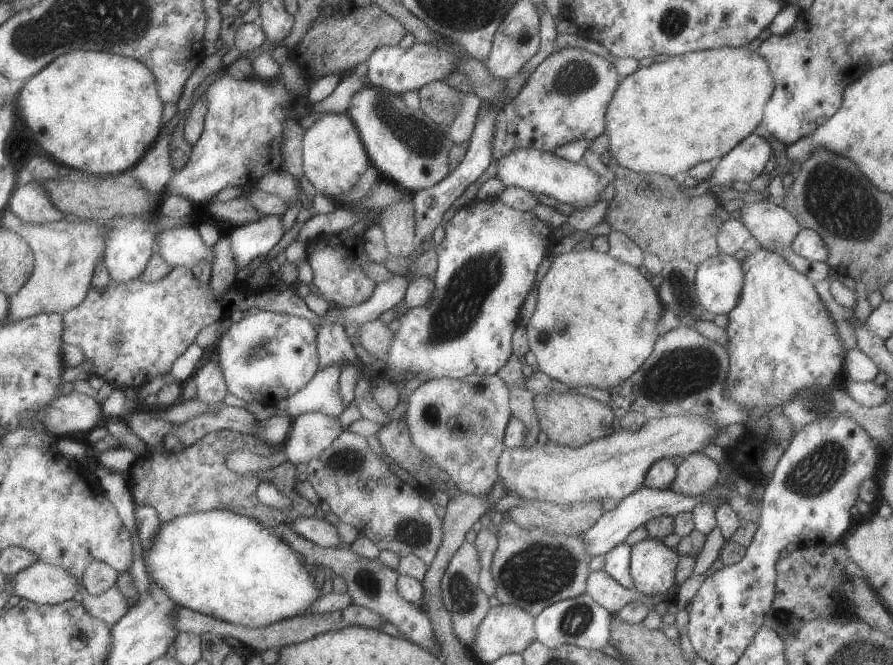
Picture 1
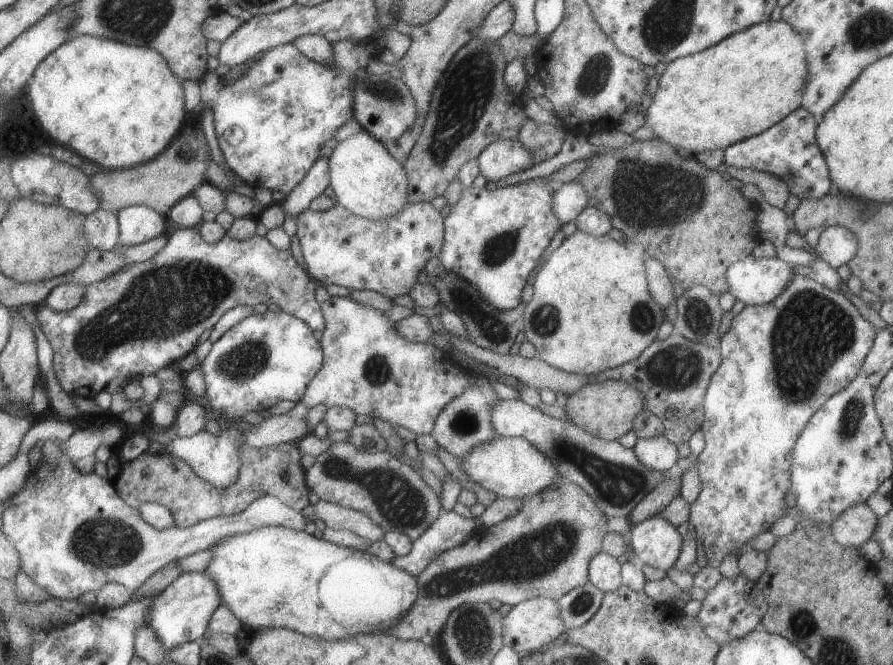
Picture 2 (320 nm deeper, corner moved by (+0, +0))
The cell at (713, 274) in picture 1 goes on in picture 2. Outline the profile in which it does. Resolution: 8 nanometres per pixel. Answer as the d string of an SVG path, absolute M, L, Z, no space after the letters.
M749 254L726 268L728 292L745 305L770 303L795 276L792 266L776 256L759 258Z

